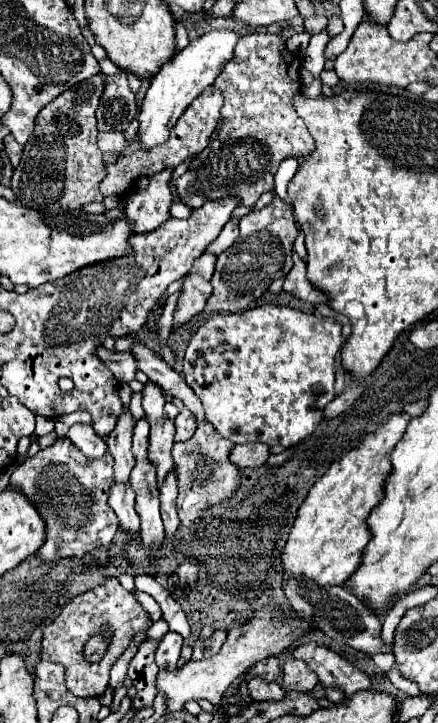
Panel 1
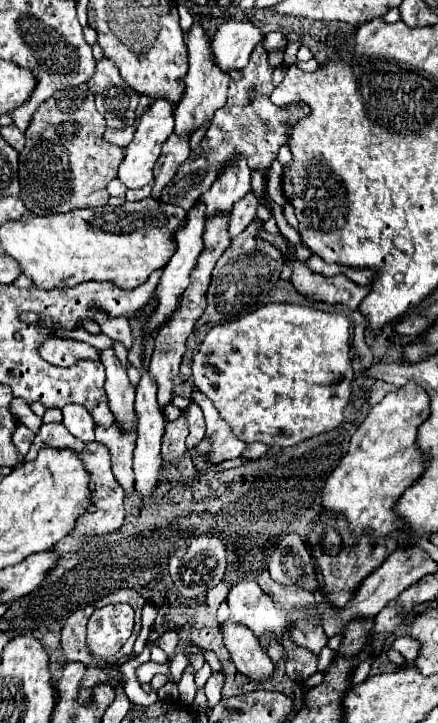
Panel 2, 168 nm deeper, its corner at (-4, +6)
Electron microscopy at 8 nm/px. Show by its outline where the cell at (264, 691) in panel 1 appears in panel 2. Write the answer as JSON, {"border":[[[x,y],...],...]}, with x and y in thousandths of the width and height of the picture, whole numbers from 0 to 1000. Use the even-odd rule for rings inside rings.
{"border":[[[521,858],[507,866],[507,880],[511,880],[511,893],[521,896],[525,910],[548,932],[557,932],[580,943],[607,943],[621,938],[626,918],[598,899],[589,882],[562,866]]]}

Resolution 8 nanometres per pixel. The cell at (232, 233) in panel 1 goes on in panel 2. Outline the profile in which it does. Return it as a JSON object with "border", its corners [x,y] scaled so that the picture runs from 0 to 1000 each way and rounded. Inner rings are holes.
{"border":[[[566,266],[562,274],[534,282],[525,293],[525,307],[521,307],[525,329],[539,329],[584,302],[584,285],[589,285],[589,274],[580,271],[580,266]]]}

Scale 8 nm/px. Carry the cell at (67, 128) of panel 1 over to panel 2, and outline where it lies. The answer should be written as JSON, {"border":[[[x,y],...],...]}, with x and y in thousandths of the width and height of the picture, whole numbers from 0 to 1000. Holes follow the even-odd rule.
{"border":[[[201,116],[123,127],[73,160],[59,180],[59,205],[46,210],[46,274],[73,296],[110,299],[169,288],[247,282],[242,254],[265,243],[279,205],[237,196],[237,160],[215,147]]]}

